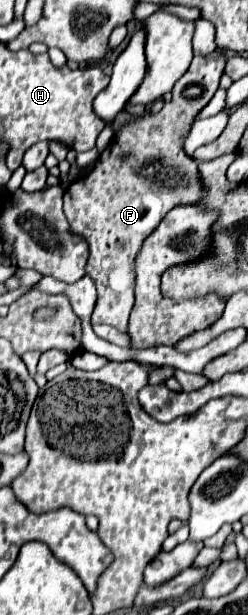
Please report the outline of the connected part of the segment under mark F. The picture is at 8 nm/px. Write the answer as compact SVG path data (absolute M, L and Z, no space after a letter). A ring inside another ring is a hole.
M195 55L187 73L175 83L173 99L155 115L143 115L127 123L117 131L111 145L99 155L95 169L89 175L75 179L65 189L65 215L71 225L71 233L81 235L89 243L87 259L87 277L95 281L97 287L97 305L91 315L91 325L105 323L117 329L127 329L129 313L133 309L133 289L135 289L135 269L133 259L139 253L143 239L161 223L167 211L177 205L189 205L199 197L199 179L195 161L183 151L183 137L187 135L195 115L211 101L219 87L219 79L225 69L225 57L203 57ZM123 153L129 153L131 159L121 159Z

